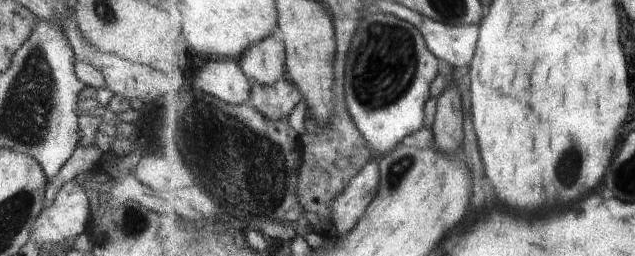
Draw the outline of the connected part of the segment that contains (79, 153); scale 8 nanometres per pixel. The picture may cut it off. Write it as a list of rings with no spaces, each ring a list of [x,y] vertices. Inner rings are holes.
[[[78,146],[72,157],[66,161],[66,164],[62,166],[58,175],[46,185],[46,193],[44,193],[44,203],[42,203],[42,211],[54,201],[54,197],[58,192],[58,189],[62,187],[66,182],[71,181],[79,174],[85,172],[91,172],[96,165],[101,163],[104,151],[98,146],[94,147],[82,147]]]

